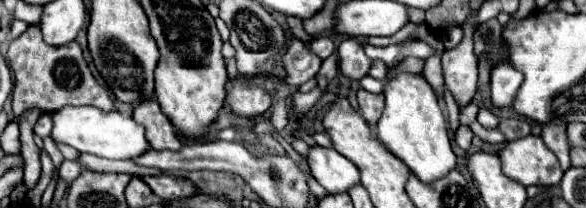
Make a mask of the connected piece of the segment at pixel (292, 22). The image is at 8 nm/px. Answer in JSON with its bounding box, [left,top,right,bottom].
[287,16,314,44]

